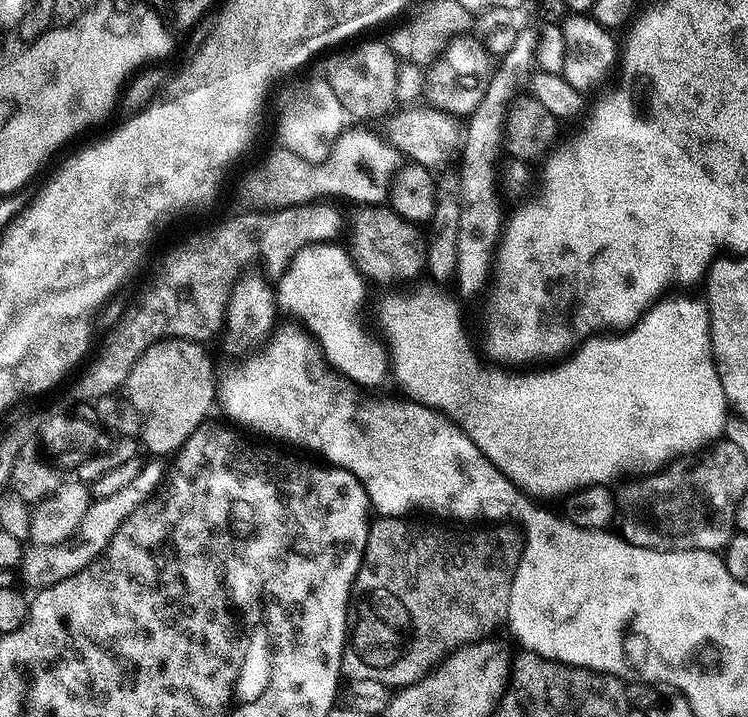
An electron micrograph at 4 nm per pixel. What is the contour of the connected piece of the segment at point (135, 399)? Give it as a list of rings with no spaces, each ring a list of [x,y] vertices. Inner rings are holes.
[[[160,340],[144,351],[142,358],[138,358],[138,362],[134,362],[130,370],[126,400],[141,414],[142,428],[138,440],[143,447],[145,444],[152,451],[149,453],[153,457],[168,458],[179,452],[186,438],[190,438],[190,434],[194,434],[194,430],[198,430],[198,426],[209,419],[208,411],[211,410],[212,404],[214,408],[217,403],[218,375],[216,376],[215,370],[212,369],[212,360],[204,348],[207,347],[195,340]]]

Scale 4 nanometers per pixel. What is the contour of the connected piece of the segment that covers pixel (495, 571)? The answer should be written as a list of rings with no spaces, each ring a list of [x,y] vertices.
[[[382,516],[373,519],[368,525],[368,537],[366,538],[366,544],[364,546],[364,553],[362,553],[360,558],[360,568],[356,571],[356,576],[352,579],[352,587],[350,595],[348,597],[348,634],[344,641],[344,653],[340,659],[340,671],[349,681],[356,679],[373,679],[374,682],[378,682],[383,686],[389,686],[389,684],[396,684],[395,686],[403,686],[407,684],[414,683],[419,679],[424,673],[428,672],[433,666],[440,663],[445,659],[446,653],[449,650],[457,649],[461,645],[471,644],[472,641],[478,641],[488,632],[496,623],[503,621],[508,615],[508,599],[510,598],[510,586],[512,585],[512,575],[516,572],[516,561],[518,559],[518,544],[512,541],[512,536],[508,532],[503,532],[503,527],[500,526],[445,526],[440,522],[432,522],[436,524],[423,524],[422,521],[416,520],[420,518],[405,518],[402,516]]]

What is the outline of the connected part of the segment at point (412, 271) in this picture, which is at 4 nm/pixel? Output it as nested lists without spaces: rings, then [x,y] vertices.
[[[364,206],[357,212],[350,220],[350,255],[364,277],[376,284],[404,284],[425,271],[428,241],[417,225],[402,219],[391,206]]]

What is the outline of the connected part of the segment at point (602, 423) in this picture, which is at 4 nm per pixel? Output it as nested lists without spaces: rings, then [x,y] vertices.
[[[429,286],[430,288],[420,288],[417,292],[412,292],[409,296],[388,296],[384,300],[384,305],[380,308],[380,324],[384,330],[383,339],[386,341],[386,347],[388,349],[388,355],[390,357],[390,372],[391,375],[400,382],[404,392],[403,395],[407,397],[409,400],[416,401],[417,404],[425,404],[427,408],[435,408],[444,413],[445,416],[448,417],[449,420],[459,424],[460,429],[468,435],[476,443],[478,446],[478,450],[482,450],[482,454],[486,458],[490,458],[490,462],[494,462],[494,466],[498,466],[498,470],[502,470],[502,474],[506,474],[506,478],[510,478],[510,482],[514,482],[514,486],[518,486],[522,491],[527,492],[529,496],[533,498],[544,498],[540,496],[556,496],[562,492],[563,494],[570,494],[575,490],[579,490],[582,488],[591,488],[593,486],[603,485],[604,480],[608,480],[612,475],[615,474],[616,468],[644,468],[640,470],[656,470],[659,469],[662,465],[666,464],[669,460],[675,459],[679,455],[683,455],[689,453],[691,450],[699,449],[701,446],[707,445],[709,442],[715,441],[717,437],[721,435],[724,431],[724,422],[728,419],[730,415],[730,405],[728,403],[727,398],[724,396],[724,391],[722,390],[722,382],[718,378],[718,370],[716,369],[716,363],[714,362],[714,358],[712,357],[712,343],[710,342],[710,326],[708,325],[708,306],[707,303],[703,299],[695,300],[692,296],[668,296],[665,300],[663,298],[657,299],[655,303],[651,305],[629,327],[627,330],[629,332],[624,332],[621,336],[602,336],[606,334],[592,334],[587,338],[581,339],[579,343],[575,345],[565,355],[565,360],[561,362],[561,364],[556,364],[553,368],[544,368],[541,372],[503,372],[500,368],[492,368],[487,372],[486,369],[483,368],[482,365],[476,362],[476,354],[474,351],[468,347],[468,336],[464,333],[464,326],[462,324],[462,320],[460,318],[460,304],[461,301],[457,299],[455,295],[451,296],[450,293],[444,292],[448,290],[443,290],[438,286]]]

